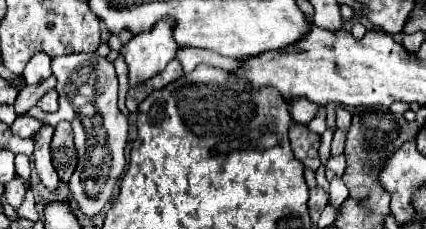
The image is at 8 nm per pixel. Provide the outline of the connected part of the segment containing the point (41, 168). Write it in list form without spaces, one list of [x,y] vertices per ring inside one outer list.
[[[50,124],[42,126],[42,130],[38,130],[38,134],[34,136],[34,164],[36,164],[36,172],[42,180],[42,184],[48,188],[48,190],[56,190],[58,186],[58,174],[52,166],[52,160],[50,160],[50,140],[52,140],[52,134],[54,134],[54,128]]]

